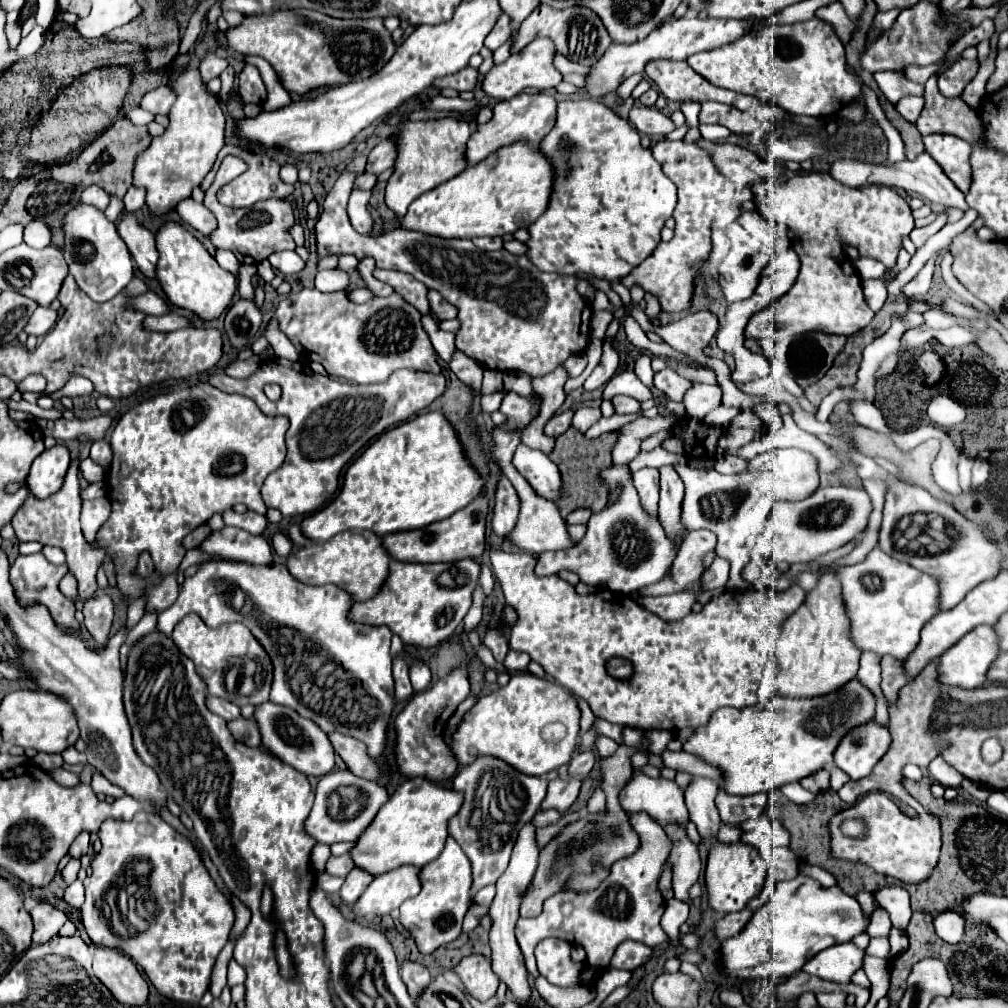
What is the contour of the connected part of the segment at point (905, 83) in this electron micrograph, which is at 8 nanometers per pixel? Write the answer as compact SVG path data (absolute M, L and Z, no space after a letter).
M885 70L885 72L873 74L873 78L875 78L879 90L885 94L885 98L887 98L891 104L897 104L903 96L911 96L911 94L921 96L921 94L923 94L923 86L921 86L921 84L909 82L909 80L905 78L905 74L899 74L899 72Z

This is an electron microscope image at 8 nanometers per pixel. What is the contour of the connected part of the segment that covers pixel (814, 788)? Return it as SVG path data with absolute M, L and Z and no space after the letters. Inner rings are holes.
M823 768L823 770L817 770L817 772L813 772L813 774L805 776L805 778L801 778L799 784L801 784L803 788L807 788L807 790L819 794L819 792L823 792L823 790L829 788L829 772L827 772L825 768Z

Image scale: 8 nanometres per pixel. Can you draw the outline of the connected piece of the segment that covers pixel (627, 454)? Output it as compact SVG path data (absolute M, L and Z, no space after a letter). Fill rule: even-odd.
M675 416L671 418L637 418L629 424L625 424L623 428L619 428L619 438L613 446L613 462L615 464L629 464L637 452L639 452L639 444L643 442L643 438L647 438L649 434L663 430L663 428L673 428L675 424Z

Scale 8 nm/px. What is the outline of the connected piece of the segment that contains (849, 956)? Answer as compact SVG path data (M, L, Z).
M843 942L833 948L825 948L805 964L805 972L823 976L831 982L849 982L853 972L861 968L863 950L859 950L853 942Z

